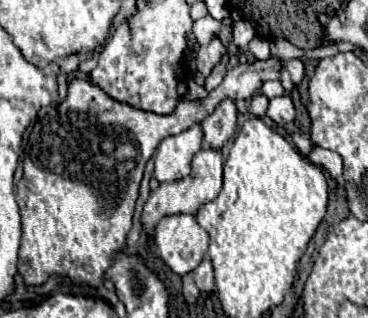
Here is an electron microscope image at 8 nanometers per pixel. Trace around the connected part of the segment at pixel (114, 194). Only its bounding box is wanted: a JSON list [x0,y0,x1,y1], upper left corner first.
[17,57,283,289]

